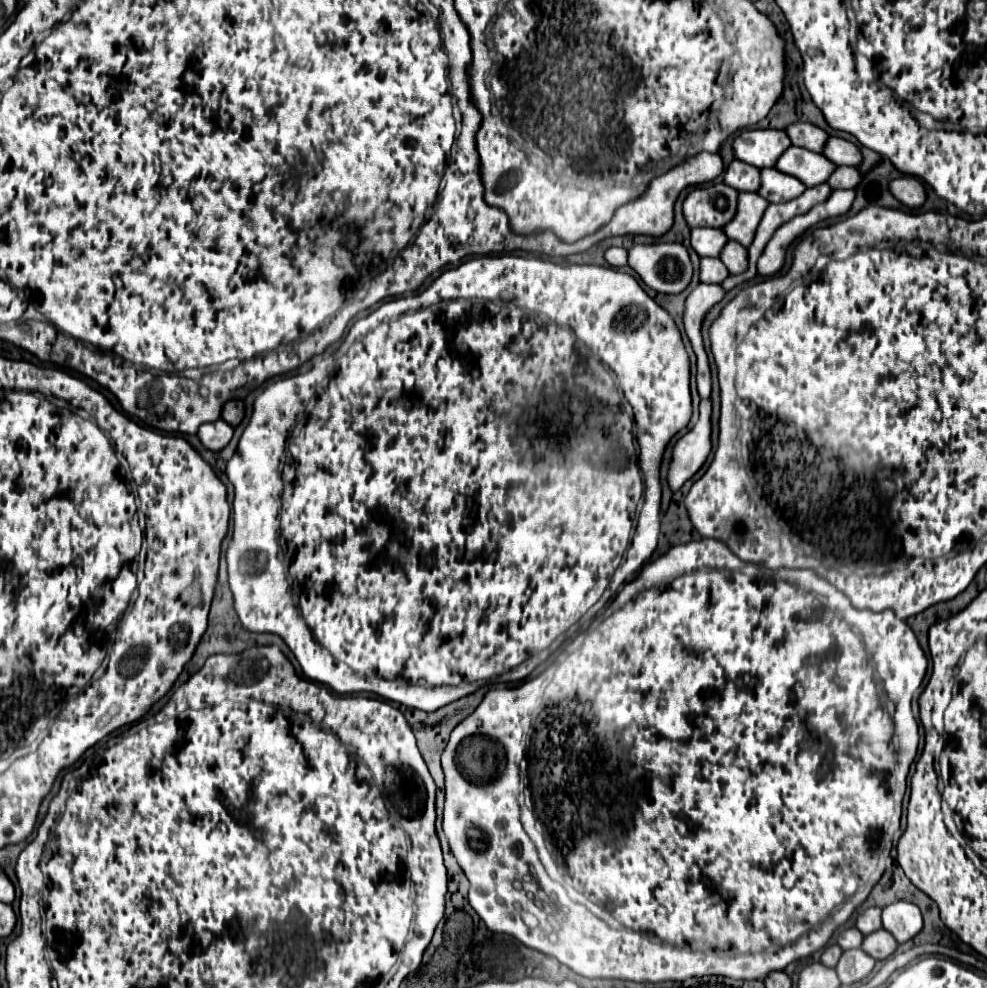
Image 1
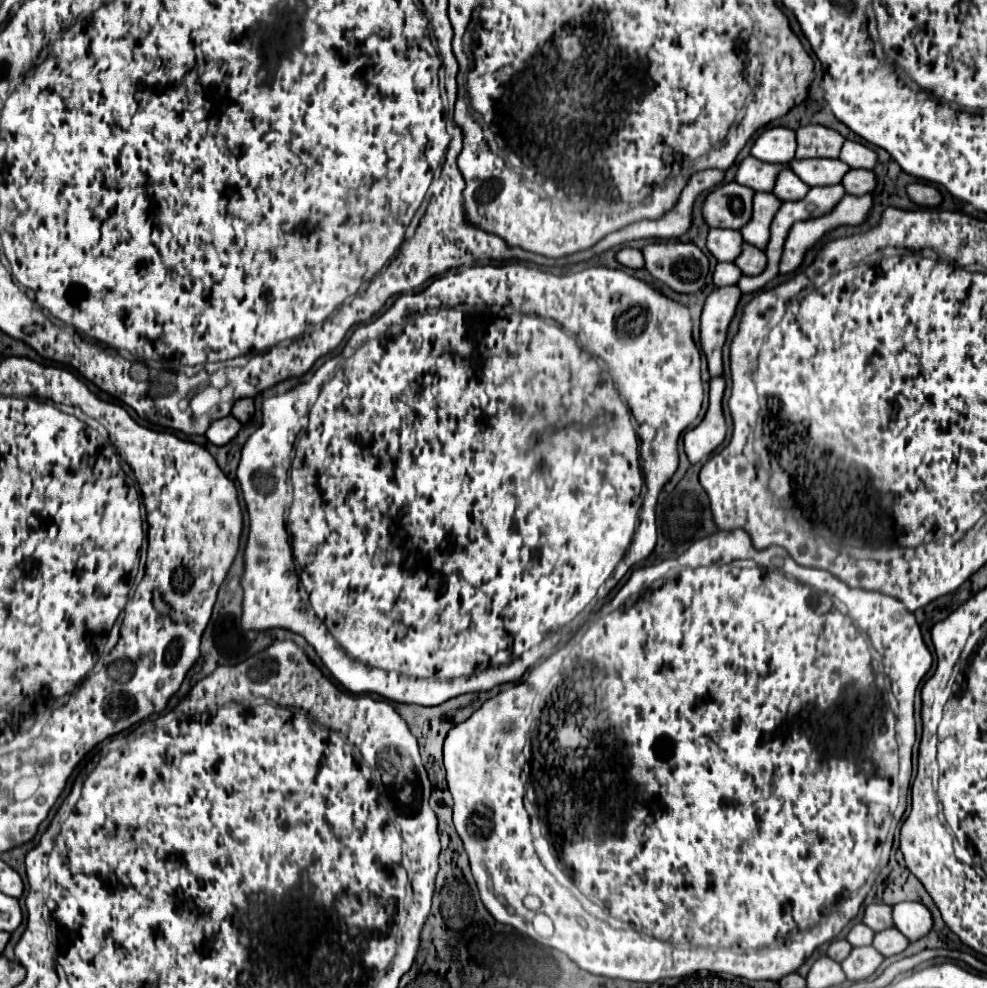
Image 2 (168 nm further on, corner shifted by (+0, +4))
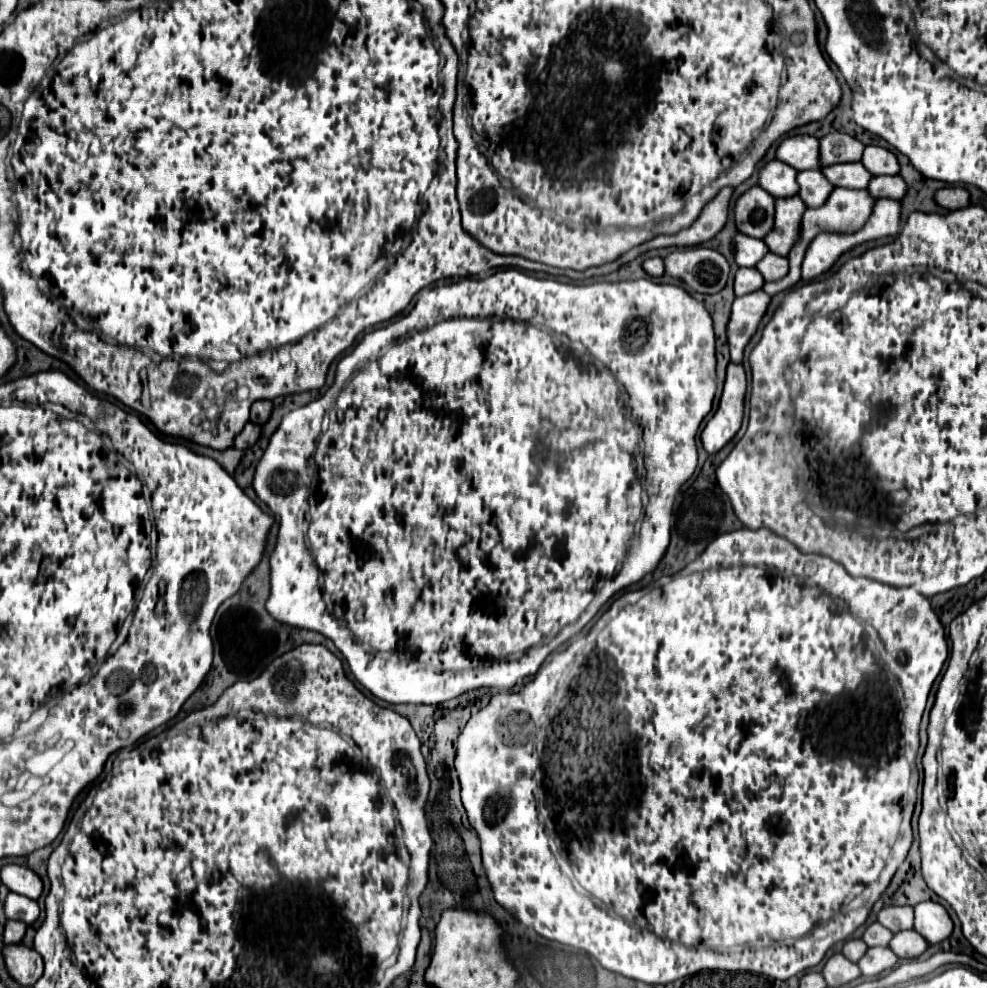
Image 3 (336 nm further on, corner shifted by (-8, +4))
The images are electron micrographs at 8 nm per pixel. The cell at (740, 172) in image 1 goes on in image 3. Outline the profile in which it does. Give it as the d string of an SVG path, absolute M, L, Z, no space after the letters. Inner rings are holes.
M770 161L760 171L760 187L766 189L772 197L794 197L798 195L798 181L796 181L796 169L782 161Z

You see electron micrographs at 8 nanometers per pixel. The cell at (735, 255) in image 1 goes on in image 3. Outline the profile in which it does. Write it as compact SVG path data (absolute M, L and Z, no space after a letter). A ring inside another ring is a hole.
M768 253L760 261L760 265L756 265L756 269L764 275L766 281L778 281L780 277L784 277L784 273L788 273L788 259L776 253Z

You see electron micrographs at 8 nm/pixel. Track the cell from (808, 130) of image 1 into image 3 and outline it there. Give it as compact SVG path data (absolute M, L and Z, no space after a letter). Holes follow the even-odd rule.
M830 133L820 139L820 161L824 167L848 161L860 161L864 143L846 133Z

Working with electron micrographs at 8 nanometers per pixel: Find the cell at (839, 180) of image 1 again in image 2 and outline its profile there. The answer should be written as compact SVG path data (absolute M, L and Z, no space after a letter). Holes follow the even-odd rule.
M850 169L844 175L842 185L844 185L846 193L850 193L850 195L864 195L864 193L870 193L876 187L876 179L874 179L872 171Z

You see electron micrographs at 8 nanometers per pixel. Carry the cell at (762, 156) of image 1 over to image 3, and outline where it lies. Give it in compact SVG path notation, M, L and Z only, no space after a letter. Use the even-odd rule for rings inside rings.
M794 135L780 143L776 157L796 171L822 169L820 165L820 141L810 135Z

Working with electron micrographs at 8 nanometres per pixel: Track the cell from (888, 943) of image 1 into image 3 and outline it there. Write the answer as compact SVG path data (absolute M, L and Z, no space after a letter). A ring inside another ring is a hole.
M914 929L900 931L892 937L890 949L898 957L920 957L928 949L928 941L920 933L916 933Z

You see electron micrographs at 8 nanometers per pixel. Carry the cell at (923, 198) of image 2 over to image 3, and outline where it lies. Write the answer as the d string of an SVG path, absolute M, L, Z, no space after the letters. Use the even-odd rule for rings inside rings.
M944 187L936 193L936 203L946 209L960 209L970 205L970 193L964 187Z

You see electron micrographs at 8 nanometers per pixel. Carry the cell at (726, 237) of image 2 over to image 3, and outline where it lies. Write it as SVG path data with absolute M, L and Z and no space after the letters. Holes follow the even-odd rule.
M738 233L734 237L734 259L740 267L756 267L756 263L768 253L770 249L762 239L754 239L748 235Z

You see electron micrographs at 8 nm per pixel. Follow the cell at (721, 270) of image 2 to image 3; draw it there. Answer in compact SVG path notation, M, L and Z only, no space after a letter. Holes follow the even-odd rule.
M740 267L734 279L734 291L738 297L758 291L764 285L764 277L756 271L756 269L748 269L748 267Z

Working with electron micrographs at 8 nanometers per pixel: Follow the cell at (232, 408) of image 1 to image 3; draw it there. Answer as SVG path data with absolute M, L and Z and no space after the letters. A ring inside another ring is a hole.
M256 401L250 411L250 421L256 425L264 425L270 419L272 413L272 401Z

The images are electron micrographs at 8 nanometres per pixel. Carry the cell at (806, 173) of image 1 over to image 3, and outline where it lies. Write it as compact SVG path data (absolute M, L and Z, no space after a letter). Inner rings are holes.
M844 163L844 165L830 165L824 167L822 173L834 187L848 187L848 189L866 189L868 181L872 181L872 173L864 169L862 163Z

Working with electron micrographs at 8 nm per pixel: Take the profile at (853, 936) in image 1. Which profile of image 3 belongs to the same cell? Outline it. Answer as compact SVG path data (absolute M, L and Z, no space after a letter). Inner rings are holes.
M878 921L876 923L872 923L868 929L866 929L866 933L864 933L864 943L868 945L868 947L876 947L876 945L880 945L880 947L888 947L888 943L890 943L890 939L892 939L894 935L884 927L884 925L880 925Z

